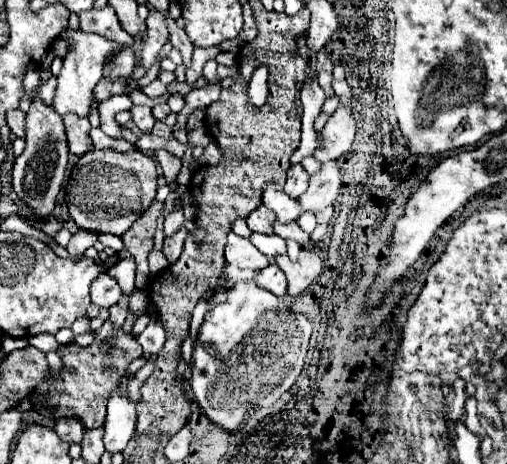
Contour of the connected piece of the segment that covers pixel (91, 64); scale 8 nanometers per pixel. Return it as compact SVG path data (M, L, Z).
M69 25L61 31L59 35L61 39L67 41L67 47L69 47L69 53L65 55L65 61L63 61L63 69L57 77L57 93L55 93L55 99L53 99L53 107L65 115L69 111L77 113L77 115L87 115L89 113L89 103L91 103L91 95L93 95L93 89L95 85L99 83L99 79L103 77L103 65L105 61L115 55L117 51L123 49L123 45L119 43L113 43L101 35L95 35L95 33L85 33L81 29L71 29Z

